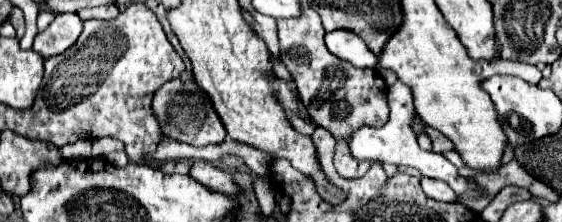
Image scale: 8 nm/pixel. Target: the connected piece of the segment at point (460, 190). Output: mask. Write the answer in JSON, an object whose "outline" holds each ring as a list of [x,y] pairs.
{"outline":[[[395,82],[391,88],[389,88],[389,108],[391,108],[391,116],[389,116],[389,122],[383,126],[383,128],[359,128],[351,140],[349,140],[349,148],[351,148],[351,154],[357,158],[357,160],[379,160],[379,162],[389,162],[389,164],[405,164],[405,166],[413,166],[417,168],[423,176],[427,178],[437,178],[437,180],[443,180],[447,182],[459,198],[463,196],[469,196],[471,194],[471,184],[467,184],[467,178],[461,178],[455,170],[455,166],[445,160],[441,154],[435,154],[435,152],[425,152],[419,148],[417,144],[417,136],[415,132],[411,130],[411,118],[415,116],[415,108],[413,108],[413,100],[411,100],[411,90],[407,86],[403,86],[403,82]]]}

